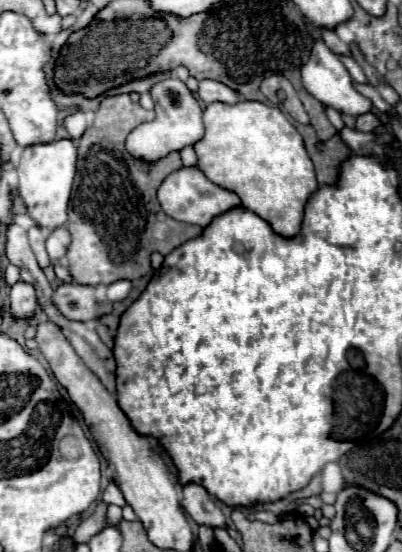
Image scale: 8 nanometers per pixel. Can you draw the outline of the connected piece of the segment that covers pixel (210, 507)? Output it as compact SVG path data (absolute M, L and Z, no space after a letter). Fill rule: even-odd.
M198 483L180 485L180 493L182 493L182 507L198 525L226 527L222 511L216 507L216 503L202 485Z

